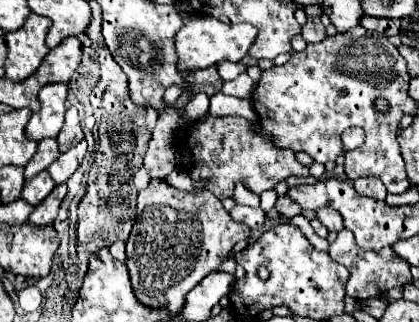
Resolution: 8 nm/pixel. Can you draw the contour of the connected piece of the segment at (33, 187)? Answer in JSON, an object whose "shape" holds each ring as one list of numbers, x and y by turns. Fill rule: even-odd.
{"shape":[[44,170,40,174,36,174,32,180,26,180,24,188,22,188,22,198,32,204,32,206,38,206,54,188,54,180,50,178,50,174]]}

